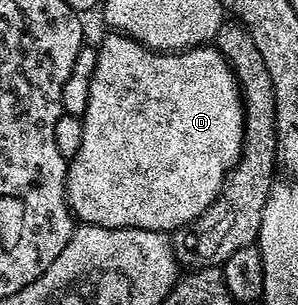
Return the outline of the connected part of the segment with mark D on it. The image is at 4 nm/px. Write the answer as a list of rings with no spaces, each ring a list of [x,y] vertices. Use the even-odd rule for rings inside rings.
[[[114,31],[106,34],[108,37],[103,42],[98,42],[95,54],[97,55],[97,63],[93,67],[93,79],[89,83],[89,99],[87,100],[87,106],[83,112],[83,142],[81,147],[77,151],[77,155],[70,158],[67,166],[67,206],[71,208],[71,212],[74,213],[76,222],[85,225],[96,225],[97,227],[109,227],[110,229],[141,229],[147,228],[149,231],[157,231],[158,233],[167,233],[169,227],[186,227],[191,224],[192,221],[197,220],[201,214],[204,213],[209,206],[217,199],[217,195],[223,190],[223,184],[225,179],[231,174],[235,164],[239,162],[239,156],[243,150],[243,99],[239,96],[239,85],[235,81],[233,71],[229,67],[227,60],[221,56],[218,49],[212,47],[210,44],[196,45],[190,49],[182,51],[156,51],[149,49],[147,46],[142,45],[141,42],[133,40],[131,37],[125,36],[123,33],[116,33]]]

